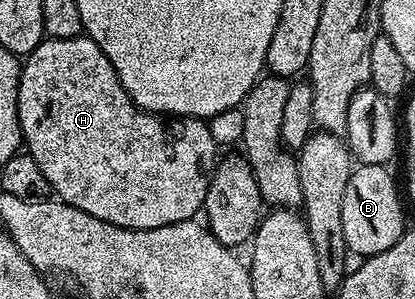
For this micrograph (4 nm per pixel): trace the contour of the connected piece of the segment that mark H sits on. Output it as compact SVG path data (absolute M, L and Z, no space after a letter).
M81 34L74 38L58 38L57 40L45 38L33 52L23 57L16 105L23 147L27 155L32 156L34 162L38 162L38 170L42 170L44 181L48 183L49 189L65 204L74 206L86 214L94 214L94 218L102 218L102 222L138 230L150 230L158 226L170 226L174 222L190 220L203 209L208 185L212 179L212 170L218 163L218 145L214 142L207 123L197 120L194 116L156 115L139 108L122 86L110 58L106 58L106 54L102 54L102 50L98 50L96 43L88 36Z

